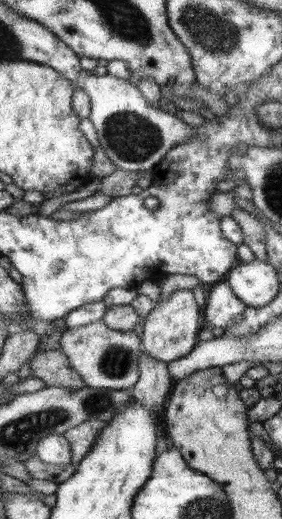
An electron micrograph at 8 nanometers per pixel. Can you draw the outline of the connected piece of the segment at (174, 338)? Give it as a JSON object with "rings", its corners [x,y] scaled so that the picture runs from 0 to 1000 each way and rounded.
{"rings":[[[617,559],[617,565],[557,582],[518,607],[500,669],[553,696],[606,699],[681,678],[681,671],[706,659],[706,638],[720,628],[716,592],[695,580],[688,559]]]}

